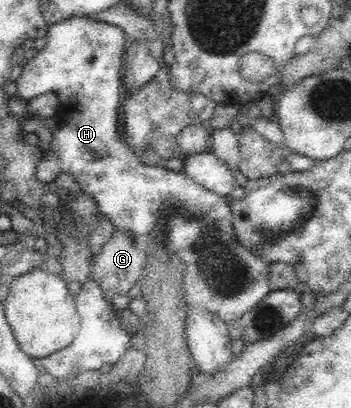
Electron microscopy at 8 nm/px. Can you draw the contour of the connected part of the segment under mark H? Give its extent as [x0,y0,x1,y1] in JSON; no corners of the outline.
[16,17,271,323]

